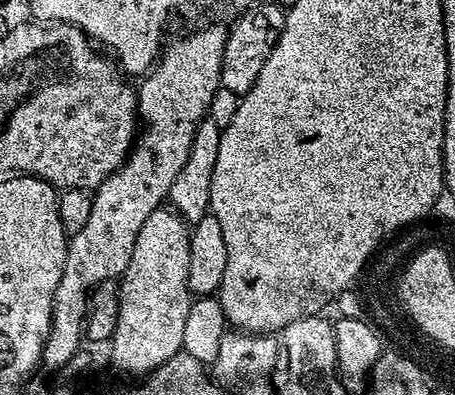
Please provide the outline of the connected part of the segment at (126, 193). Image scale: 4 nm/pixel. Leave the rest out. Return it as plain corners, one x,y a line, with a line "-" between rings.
213,24
194,36
185,36
182,40
170,39
164,45
157,63
140,81
141,88
139,84
136,89
137,110
143,131
135,147
125,157
125,163
92,193
93,205
87,218
87,226
83,226
79,234
69,236
67,240
69,249
65,255
61,281
59,286
55,286
51,326
41,355
41,364
49,367
53,374
60,373
61,368
67,366
67,362
71,362
77,352
82,351
90,296
103,282
116,281
125,273
127,262
131,262
131,250
135,250
135,238
139,238
139,229
143,227
143,222
147,222
147,218
151,218
151,214
155,214
155,210
168,201
171,186
175,178
179,178
179,170
183,170
191,154
191,142
195,142
197,127
208,117
211,98
215,98
218,88
221,87
221,67
228,38
226,25

